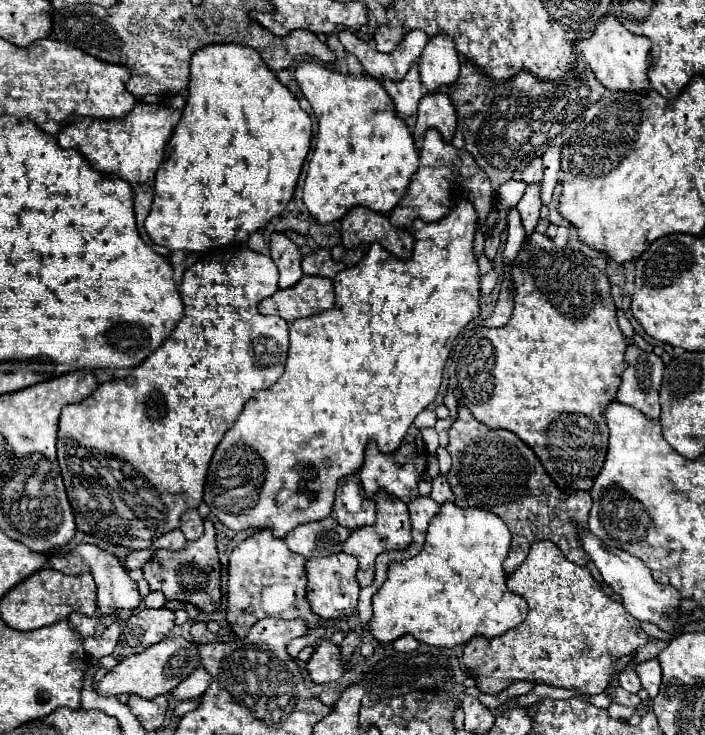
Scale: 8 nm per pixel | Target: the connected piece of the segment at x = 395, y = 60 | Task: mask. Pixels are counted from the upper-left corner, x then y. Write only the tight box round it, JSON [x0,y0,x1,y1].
[338,30,428,80]

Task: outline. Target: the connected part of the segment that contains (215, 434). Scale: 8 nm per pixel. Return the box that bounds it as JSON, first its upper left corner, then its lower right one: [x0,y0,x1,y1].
[58,246,288,550]

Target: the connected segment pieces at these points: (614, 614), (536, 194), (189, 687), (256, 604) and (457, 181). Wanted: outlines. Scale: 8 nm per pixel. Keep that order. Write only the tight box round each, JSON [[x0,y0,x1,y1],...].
[[464,540,650,694],[516,184,542,236],[172,668,212,700],[228,528,326,658],[388,128,494,228]]

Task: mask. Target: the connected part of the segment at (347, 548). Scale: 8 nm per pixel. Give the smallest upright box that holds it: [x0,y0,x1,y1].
[342,492,412,586]

